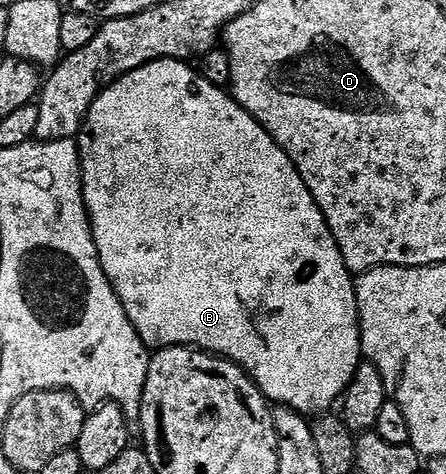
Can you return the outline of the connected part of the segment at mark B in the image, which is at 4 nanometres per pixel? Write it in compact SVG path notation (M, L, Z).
M152 61L135 71L131 71L127 75L117 78L113 84L102 89L100 95L95 99L95 103L90 107L89 114L85 116L85 124L81 126L76 142L77 151L81 155L81 182L83 183L83 195L85 196L85 209L89 213L89 222L93 228L93 238L95 239L95 247L99 251L101 266L111 283L111 287L115 291L115 295L119 295L119 303L123 303L123 311L127 311L127 319L131 319L135 331L141 336L146 347L168 347L171 345L196 347L206 353L225 357L228 361L233 361L237 364L257 384L257 388L265 396L266 401L274 406L294 409L296 413L306 415L321 415L326 411L332 410L329 408L333 404L334 408L344 398L345 389L353 381L355 371L363 360L355 277L354 274L350 273L347 263L343 263L343 255L339 251L339 243L335 239L335 235L331 231L323 211L319 211L319 207L315 203L307 183L303 183L295 163L291 163L291 159L285 154L283 147L279 147L279 143L275 143L272 135L241 104L233 100L226 90L221 89L217 85L207 83L207 79L203 79L200 72L192 64L184 61Z

